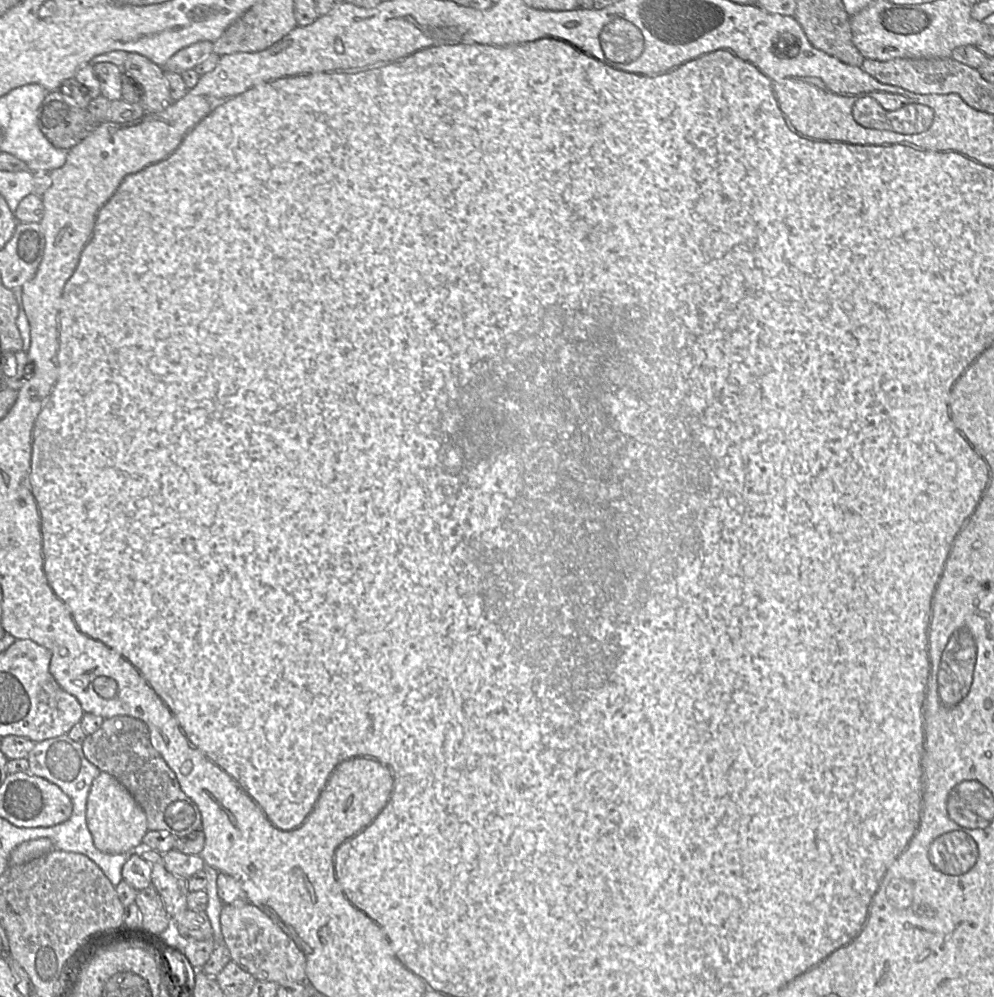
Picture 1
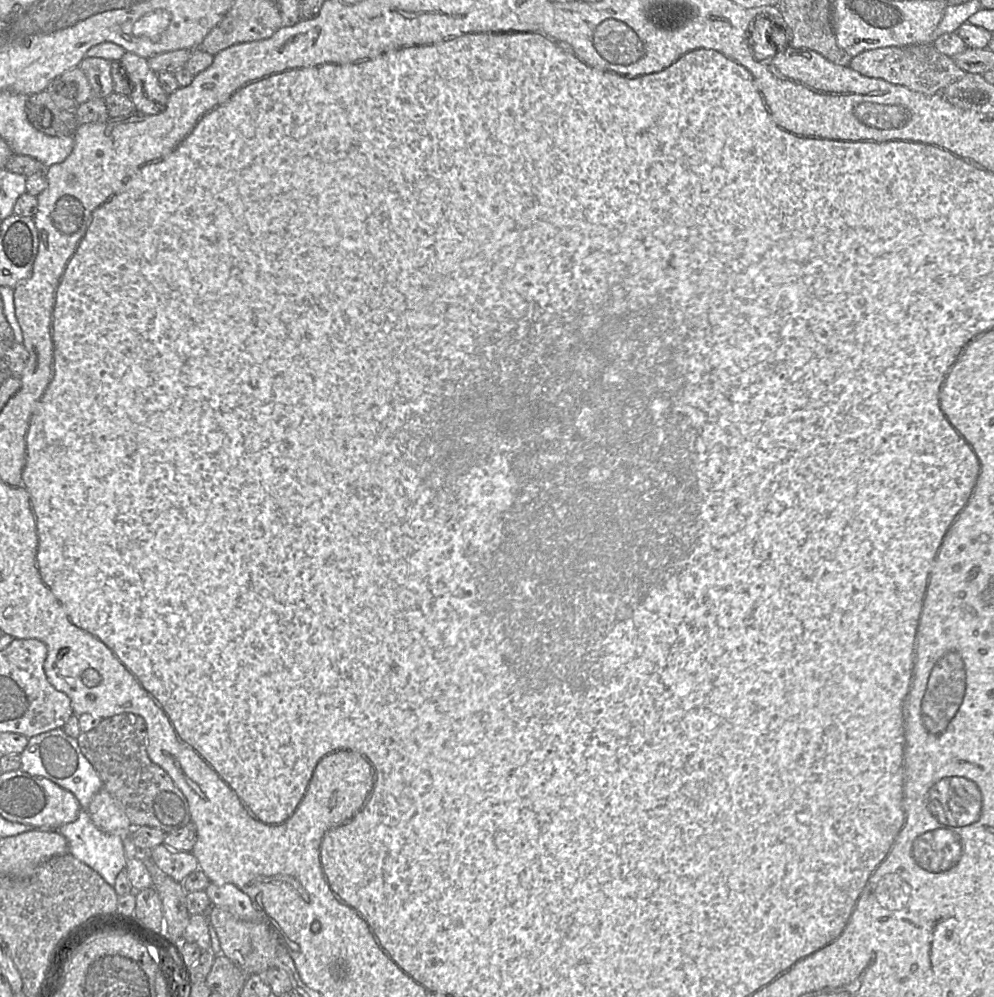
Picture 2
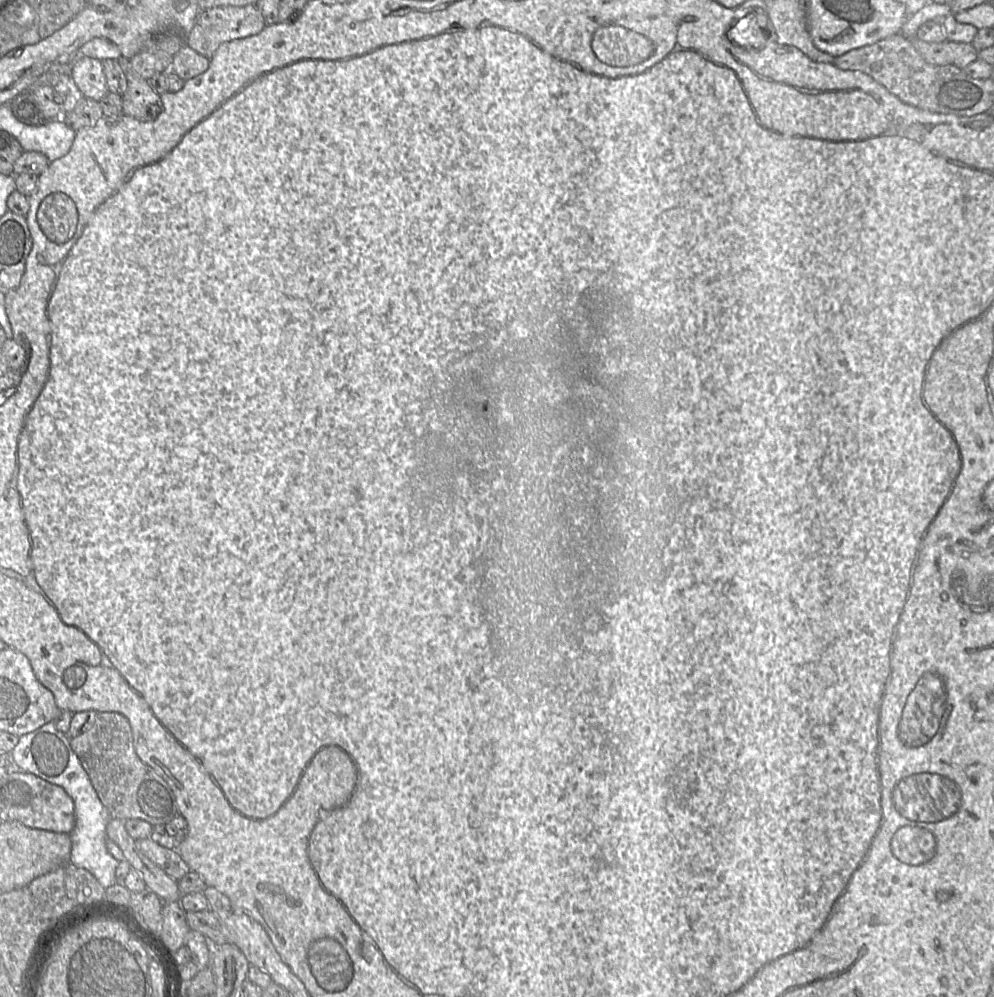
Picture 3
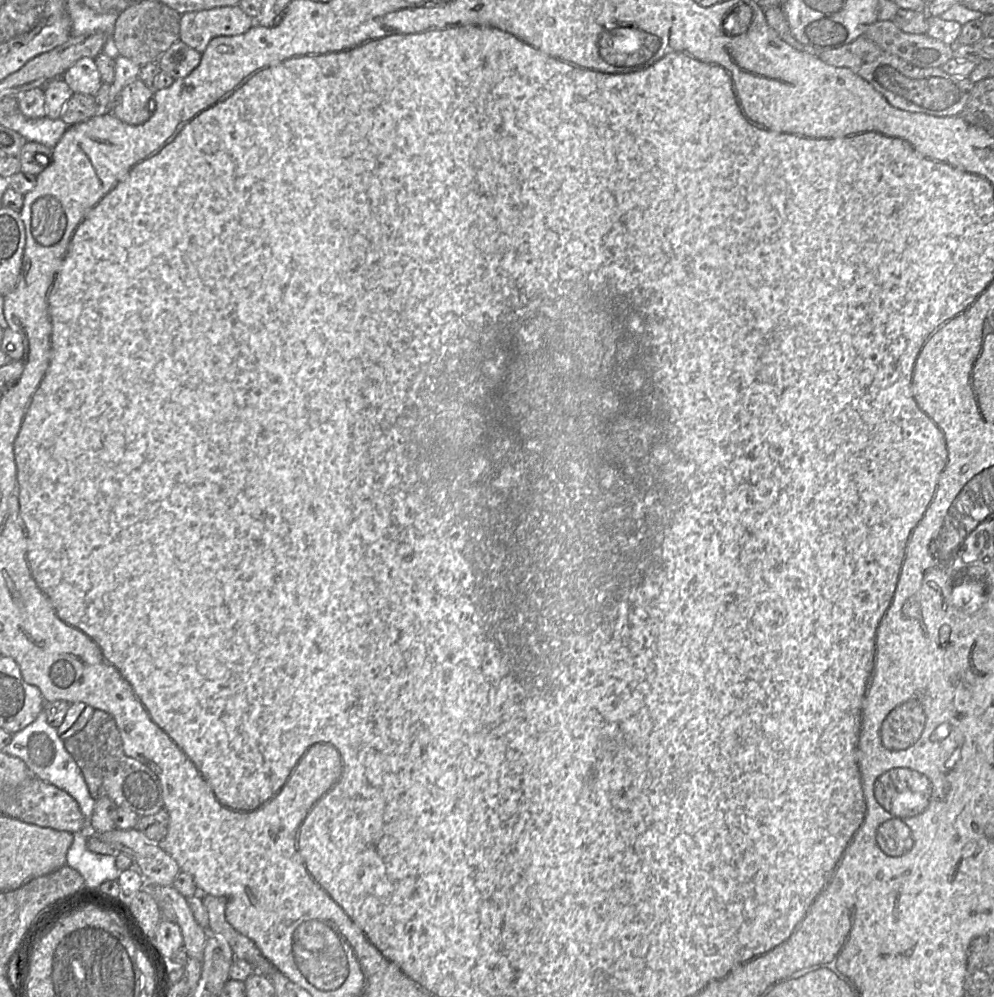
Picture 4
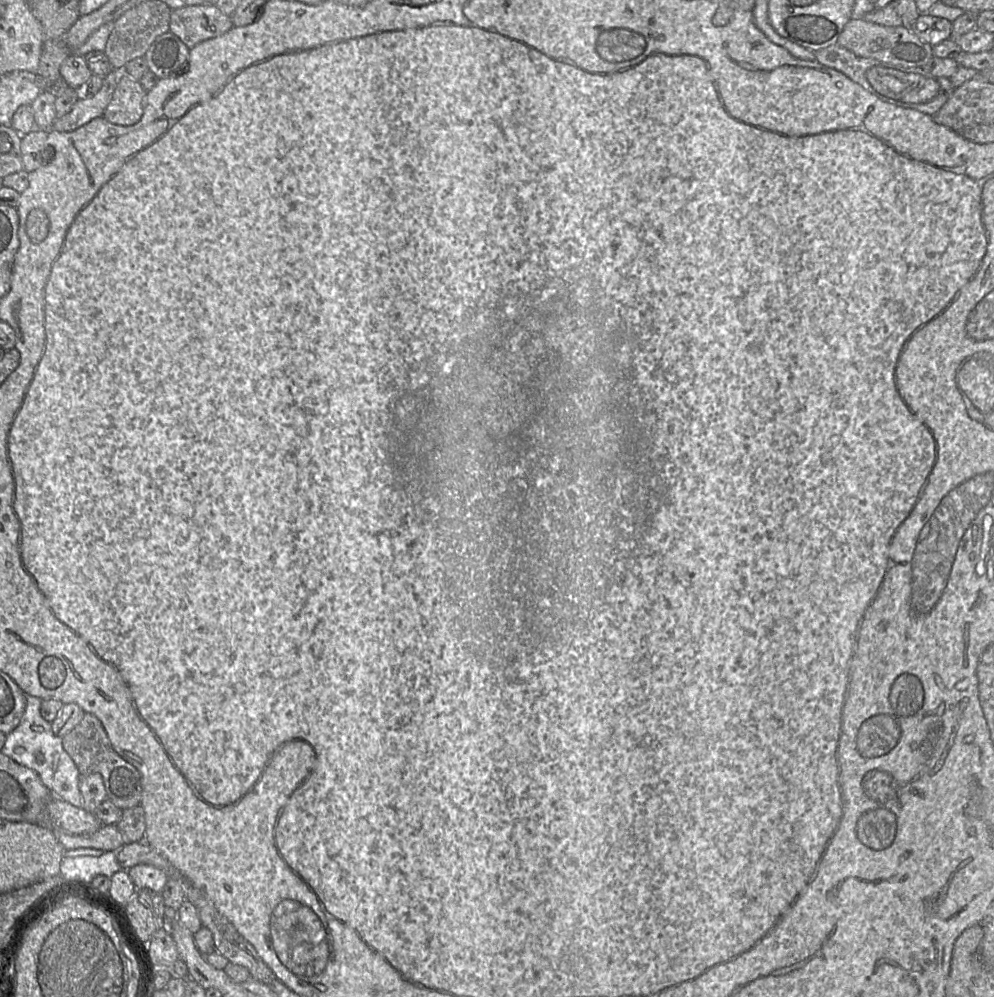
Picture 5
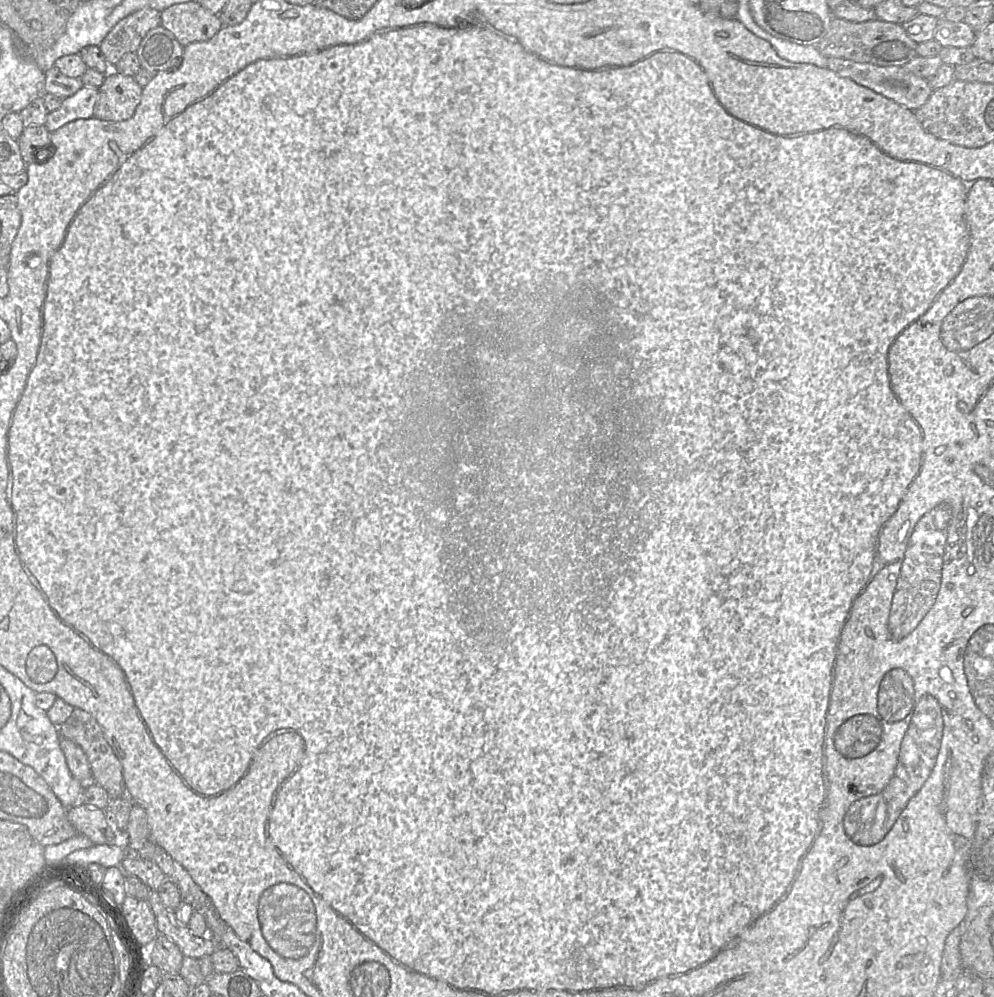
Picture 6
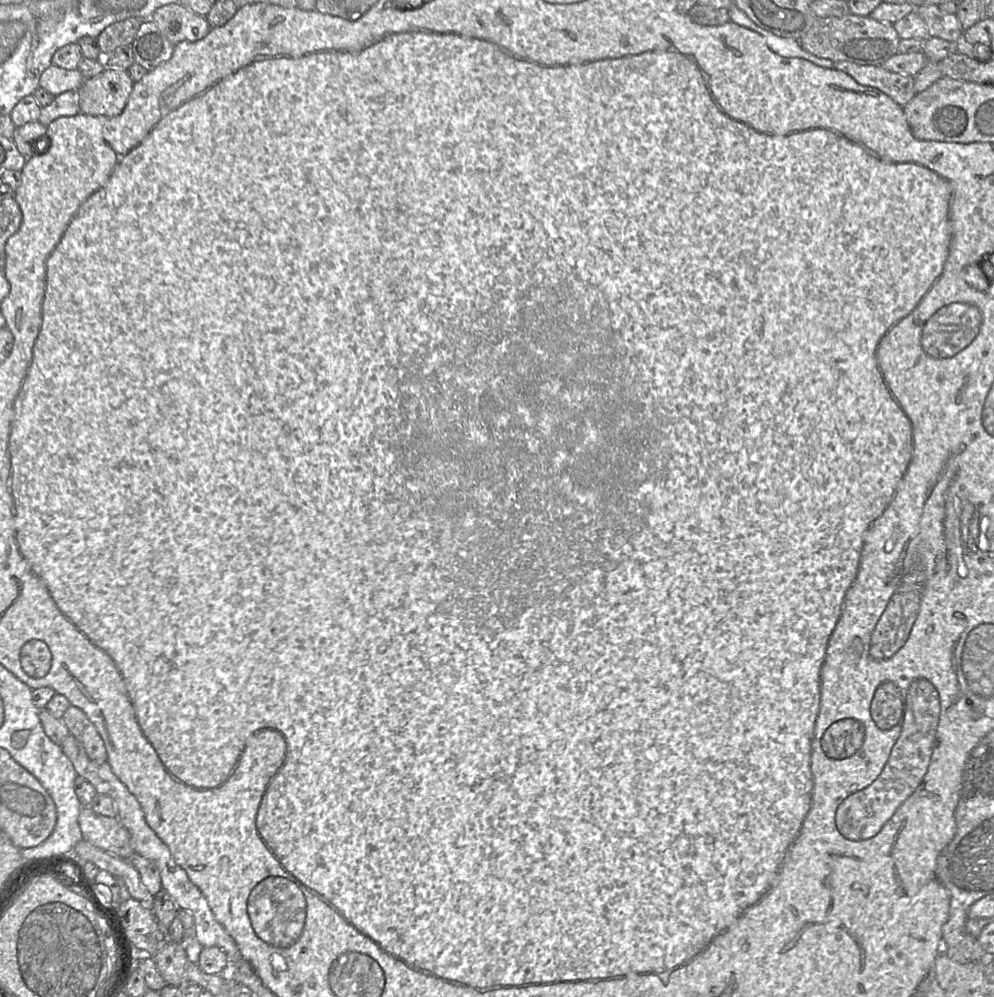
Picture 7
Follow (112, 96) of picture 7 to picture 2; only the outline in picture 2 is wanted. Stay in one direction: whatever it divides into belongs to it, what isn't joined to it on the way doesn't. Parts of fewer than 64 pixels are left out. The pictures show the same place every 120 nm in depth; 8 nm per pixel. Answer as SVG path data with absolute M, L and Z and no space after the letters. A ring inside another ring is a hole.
M126 51L120 62L132 83L129 97L135 105L135 113L161 113L166 108L168 95L160 86L157 73L150 69L147 59Z

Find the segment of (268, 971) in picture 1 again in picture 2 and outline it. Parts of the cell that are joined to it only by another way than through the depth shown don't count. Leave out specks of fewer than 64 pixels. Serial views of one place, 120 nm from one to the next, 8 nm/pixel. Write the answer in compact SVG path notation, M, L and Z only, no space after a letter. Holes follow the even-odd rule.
M211 906L206 912L208 925L211 923L217 933L221 953L228 957L243 973L262 974L275 967L275 958L280 944L276 934L265 921L244 921L228 910Z

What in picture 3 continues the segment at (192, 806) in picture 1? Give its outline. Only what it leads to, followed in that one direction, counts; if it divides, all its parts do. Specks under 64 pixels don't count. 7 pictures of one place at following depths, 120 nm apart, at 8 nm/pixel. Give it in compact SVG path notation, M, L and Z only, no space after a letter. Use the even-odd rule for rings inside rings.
M98 712L93 725L71 738L70 745L111 817L141 819L154 826L180 814L168 783L138 757L130 723L121 713Z

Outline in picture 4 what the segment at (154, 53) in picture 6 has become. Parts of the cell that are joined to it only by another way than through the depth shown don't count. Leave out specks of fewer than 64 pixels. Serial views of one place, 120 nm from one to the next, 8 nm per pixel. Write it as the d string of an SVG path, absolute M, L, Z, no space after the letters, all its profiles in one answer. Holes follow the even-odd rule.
M178 40L159 57L157 63L162 72L179 79L189 75L200 61L201 53Z

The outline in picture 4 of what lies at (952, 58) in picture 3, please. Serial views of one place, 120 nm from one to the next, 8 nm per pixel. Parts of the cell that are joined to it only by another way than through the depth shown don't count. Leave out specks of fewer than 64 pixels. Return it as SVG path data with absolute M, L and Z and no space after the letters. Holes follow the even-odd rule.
M888 20L876 21L867 28L864 36L874 42L886 53L897 56L907 63L921 69L941 67L953 58L954 46L947 45L926 34L905 33L892 21Z

